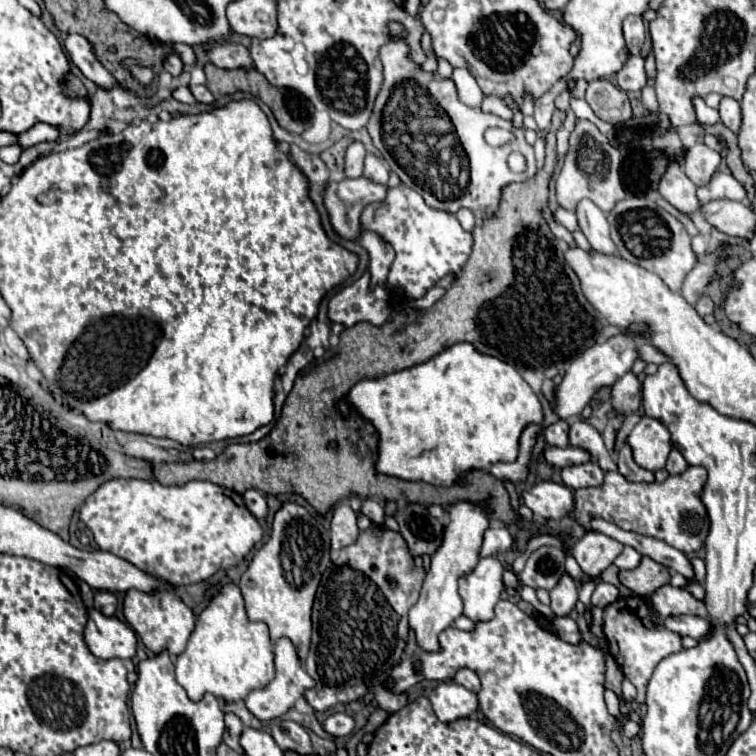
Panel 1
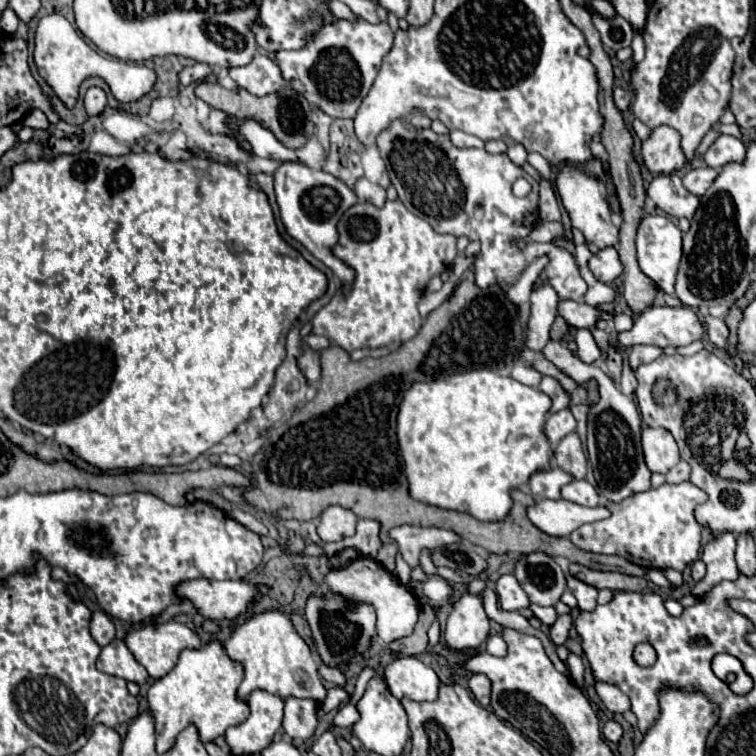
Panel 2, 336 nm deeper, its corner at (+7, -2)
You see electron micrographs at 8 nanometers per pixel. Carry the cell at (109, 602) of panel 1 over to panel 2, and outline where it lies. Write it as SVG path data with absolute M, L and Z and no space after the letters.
M95 612L91 618L91 636L99 646L107 646L115 638L115 626L107 614Z

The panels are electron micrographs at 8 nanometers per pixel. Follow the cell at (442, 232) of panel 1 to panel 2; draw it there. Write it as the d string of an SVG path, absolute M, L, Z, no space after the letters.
M387 200L383 208L375 208L373 204L367 204L367 202L353 204L341 216L337 224L337 232L339 232L339 242L333 246L331 252L339 260L343 260L349 268L355 270L353 288L349 290L349 294L343 294L343 288L335 292L331 302L323 306L311 320L311 326L313 326L311 334L325 336L327 340L341 346L347 352L359 350L359 348L367 348L367 350L383 348L383 346L395 348L395 344L403 344L405 340L413 338L423 324L419 310L417 310L417 302L427 282L451 266L453 258L457 256L457 248L455 248L457 238L437 234L431 228L431 224L411 214L399 200L395 202Z

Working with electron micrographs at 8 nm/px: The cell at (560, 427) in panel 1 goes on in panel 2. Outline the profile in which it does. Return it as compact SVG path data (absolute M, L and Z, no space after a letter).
M565 408L565 410L559 410L559 412L555 412L555 414L551 414L547 418L547 422L545 422L545 434L547 434L549 442L555 446L555 444L559 444L559 440L563 436L567 436L569 432L573 432L575 426L577 426L577 422L575 422L573 414L569 412L569 408Z

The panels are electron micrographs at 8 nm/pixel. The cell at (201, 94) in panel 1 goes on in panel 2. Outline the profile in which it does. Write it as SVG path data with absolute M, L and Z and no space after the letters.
M233 118L233 122L237 124L237 132L245 140L249 140L249 144L253 146L255 156L271 158L271 160L279 160L279 162L295 162L297 160L295 150L285 148L275 136L271 136L271 132L267 132L267 128L263 128L261 124L255 124L255 120L239 122Z

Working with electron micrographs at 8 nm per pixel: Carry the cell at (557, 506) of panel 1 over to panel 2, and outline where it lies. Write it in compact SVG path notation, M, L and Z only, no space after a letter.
M537 500L535 506L527 510L527 514L529 520L545 534L569 538L569 534L579 526L609 518L611 512L603 504L587 508L569 500Z

